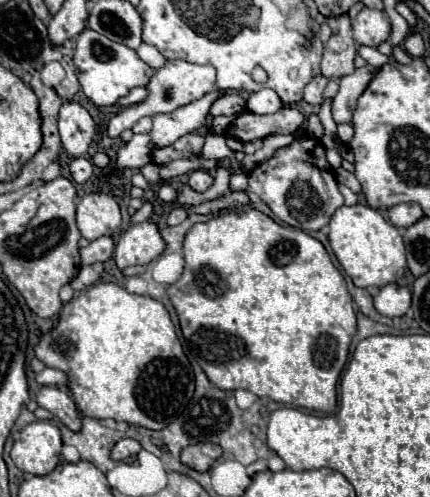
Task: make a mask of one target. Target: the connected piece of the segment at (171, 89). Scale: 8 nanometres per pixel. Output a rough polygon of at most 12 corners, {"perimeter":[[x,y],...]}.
{"perimeter":[[166,64],[148,96],[110,118],[118,138],[140,118],[174,112],[216,88],[212,66]]}

